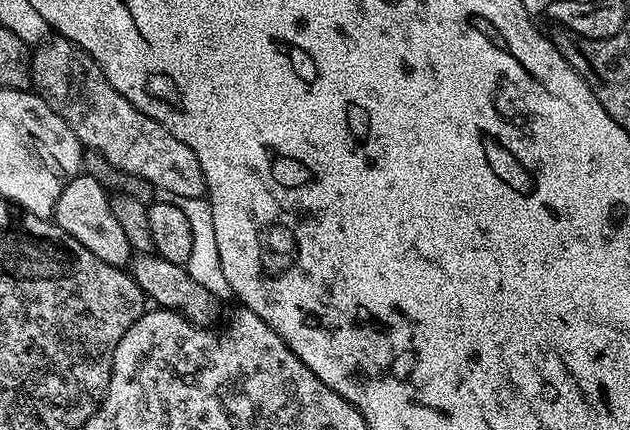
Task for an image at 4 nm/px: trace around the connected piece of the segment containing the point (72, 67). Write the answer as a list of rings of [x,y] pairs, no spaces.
[[[50,37],[31,54],[30,60],[32,61],[30,81],[33,90],[57,115],[64,117],[64,121],[68,121],[68,129],[76,133],[83,148],[104,153],[104,157],[112,161],[116,169],[124,173],[132,173],[136,177],[144,177],[144,181],[148,181],[159,192],[166,191],[167,196],[200,199],[207,194],[204,169],[200,169],[200,161],[196,161],[196,153],[192,153],[192,149],[188,149],[184,141],[176,141],[176,137],[172,137],[172,133],[168,133],[164,125],[140,113],[136,105],[132,105],[120,93],[116,93],[116,89],[108,85],[108,77],[104,77],[100,65],[96,65],[96,61],[91,55],[84,53],[84,49],[80,49],[69,39]]]

